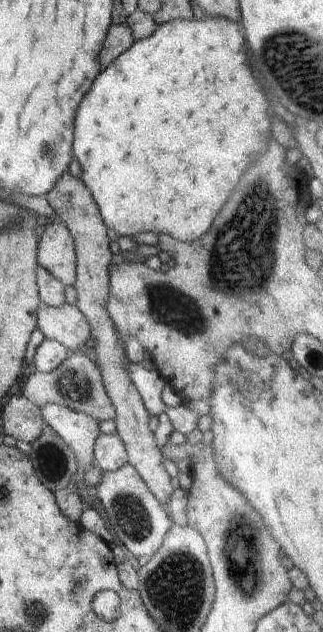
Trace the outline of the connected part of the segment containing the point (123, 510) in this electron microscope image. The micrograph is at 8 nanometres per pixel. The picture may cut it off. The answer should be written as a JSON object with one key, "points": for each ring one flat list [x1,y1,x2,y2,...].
{"points":[[127,462,121,469,105,472,99,484,96,485,96,489,97,497,99,497,101,505,105,507,109,523,115,531,115,535,119,537,119,541,136,558,142,555,153,557,161,549,163,539,169,533,169,529,173,527,173,522,166,515,153,493,149,491,139,472]]}

